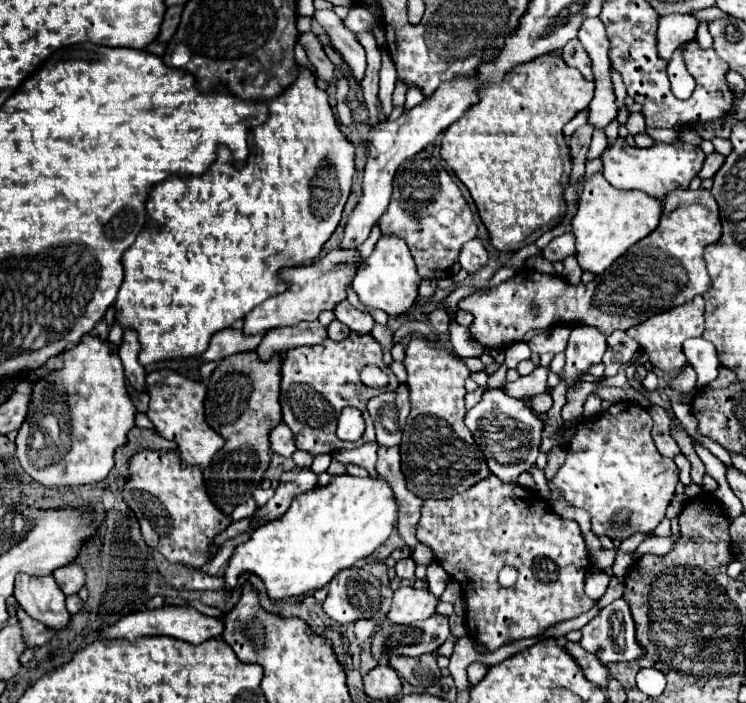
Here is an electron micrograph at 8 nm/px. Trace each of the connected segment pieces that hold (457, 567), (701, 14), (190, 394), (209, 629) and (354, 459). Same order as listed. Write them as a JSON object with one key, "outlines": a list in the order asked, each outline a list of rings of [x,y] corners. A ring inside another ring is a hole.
{"outlines":[[[[495,476],[477,482],[455,500],[425,500],[421,520],[417,524],[417,540],[429,544],[435,552],[435,560],[461,584],[469,610],[465,612],[469,636],[489,652],[511,640],[537,636],[547,628],[571,620],[595,606],[595,600],[587,598],[583,590],[589,554],[581,538],[579,524],[549,512],[547,502],[537,492],[527,492],[521,486],[501,482]],[[503,566],[513,566],[519,572],[517,582],[509,588],[501,586],[497,580]]],[[[713,6],[711,8],[707,8],[705,10],[700,10],[694,13],[690,13],[692,16],[695,16],[698,21],[705,20],[707,22],[719,18],[730,18],[727,14],[722,12],[718,7]]],[[[157,370],[147,374],[147,392],[151,396],[149,402],[149,420],[155,424],[155,430],[165,440],[173,440],[179,446],[179,454],[183,464],[207,468],[213,456],[223,448],[225,440],[205,422],[205,384],[189,380],[173,370]]],[[[163,606],[159,610],[141,610],[123,616],[119,622],[113,626],[101,628],[101,638],[127,638],[127,640],[137,640],[143,636],[171,636],[189,644],[201,644],[209,638],[221,636],[223,634],[223,620],[209,618],[205,614],[199,614],[191,606]]],[[[367,442],[361,448],[355,450],[345,450],[343,452],[343,462],[345,464],[357,464],[369,470],[369,475],[377,477],[378,473],[375,470],[375,462],[377,462],[377,444],[375,442]]]]}

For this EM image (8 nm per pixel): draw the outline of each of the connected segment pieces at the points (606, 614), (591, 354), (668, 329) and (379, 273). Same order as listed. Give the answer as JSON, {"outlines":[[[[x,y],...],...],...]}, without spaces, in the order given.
{"outlines":[[[[623,598],[605,606],[601,614],[581,630],[581,646],[587,652],[595,654],[605,666],[613,662],[633,662],[633,660],[645,658],[645,650],[641,648],[641,644],[637,644],[637,638],[635,638],[635,624],[633,624],[629,606]]],[[[575,326],[565,350],[565,366],[561,378],[567,382],[567,390],[581,382],[583,374],[589,374],[593,364],[599,364],[605,354],[605,336],[593,326]]],[[[695,296],[687,304],[681,304],[677,308],[667,310],[667,312],[661,312],[661,314],[653,316],[653,318],[629,328],[627,334],[641,344],[645,354],[649,354],[653,368],[659,368],[663,372],[679,372],[681,368],[687,366],[685,354],[683,354],[683,348],[681,348],[683,342],[687,338],[695,338],[695,336],[703,334],[703,308],[705,308],[703,298]]],[[[381,236],[375,244],[373,252],[365,262],[361,264],[359,272],[353,278],[353,290],[357,292],[359,300],[367,308],[383,310],[385,314],[399,318],[405,316],[411,306],[417,300],[417,290],[421,284],[421,276],[415,270],[415,262],[411,258],[409,248],[405,246],[405,240],[399,240],[397,236]]]]}

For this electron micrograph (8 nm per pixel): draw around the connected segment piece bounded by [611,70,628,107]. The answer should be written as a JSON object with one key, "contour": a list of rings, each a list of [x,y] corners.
{"contour":[[[615,70],[612,71],[611,79],[614,85],[617,106],[621,107],[624,105],[624,100],[628,96],[625,85],[621,80],[620,74]]]}

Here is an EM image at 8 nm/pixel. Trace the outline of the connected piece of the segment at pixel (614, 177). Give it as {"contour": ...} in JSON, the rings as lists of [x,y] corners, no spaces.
{"contour":[[[617,138],[613,146],[609,146],[603,154],[603,176],[607,182],[619,190],[641,190],[649,196],[663,198],[667,192],[677,188],[689,188],[689,182],[699,174],[705,154],[701,148],[677,142],[675,146],[655,144],[653,148],[633,148],[623,138]]]}

